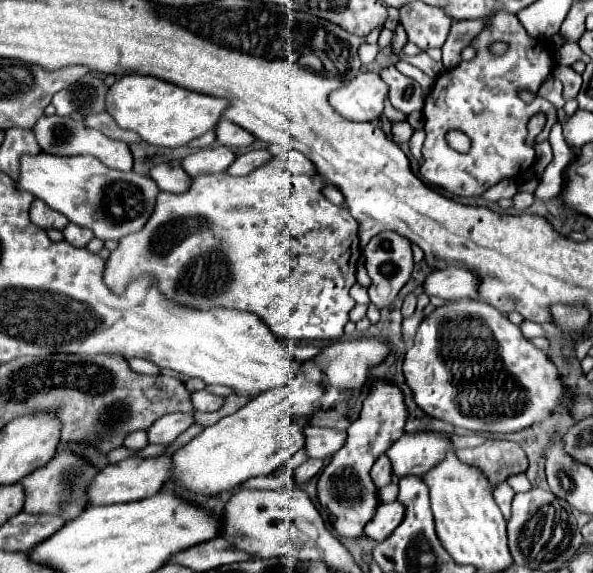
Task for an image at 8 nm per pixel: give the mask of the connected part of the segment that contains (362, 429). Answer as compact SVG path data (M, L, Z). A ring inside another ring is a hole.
M373 380L371 392L363 402L363 410L359 418L347 428L347 442L339 454L325 466L317 480L317 498L327 514L331 526L343 538L363 538L363 530L367 522L375 516L379 506L379 490L375 488L369 472L375 458L403 436L403 426L407 420L407 408L403 402L403 394L397 386L385 380Z

